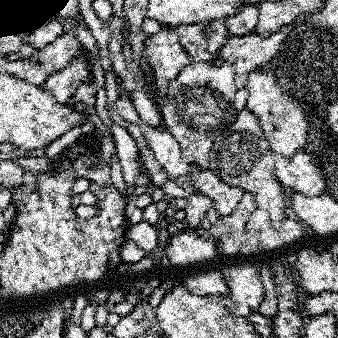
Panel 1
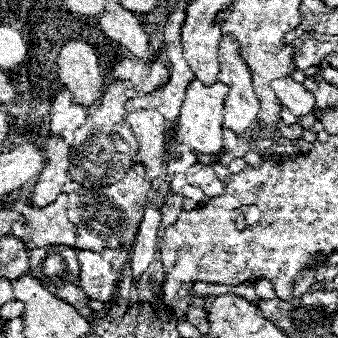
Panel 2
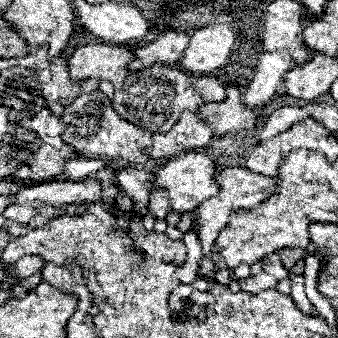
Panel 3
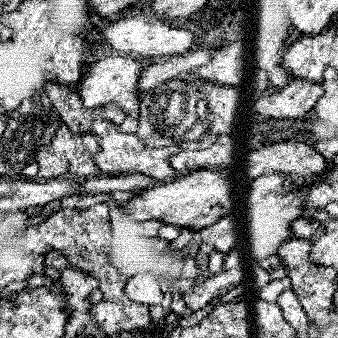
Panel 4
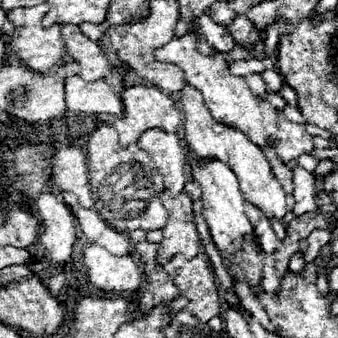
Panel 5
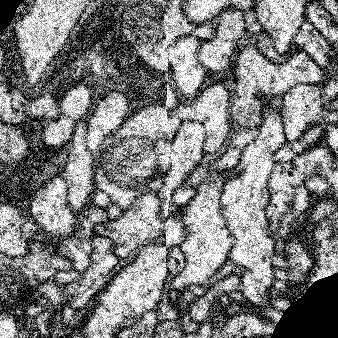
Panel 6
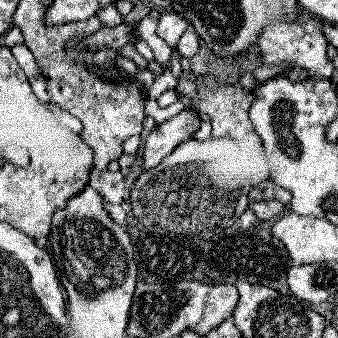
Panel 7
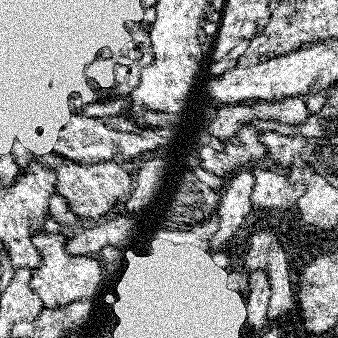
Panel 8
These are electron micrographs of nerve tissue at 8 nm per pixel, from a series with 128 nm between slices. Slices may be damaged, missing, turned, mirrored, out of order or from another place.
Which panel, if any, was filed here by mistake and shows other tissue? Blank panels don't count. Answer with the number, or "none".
7

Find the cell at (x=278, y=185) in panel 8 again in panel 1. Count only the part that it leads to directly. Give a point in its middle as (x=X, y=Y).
(x=283, y=124)

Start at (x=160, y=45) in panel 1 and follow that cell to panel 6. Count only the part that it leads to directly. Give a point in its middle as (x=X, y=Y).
(x=77, y=297)

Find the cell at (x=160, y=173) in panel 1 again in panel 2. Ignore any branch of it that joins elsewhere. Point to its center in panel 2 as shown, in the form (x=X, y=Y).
(x=171, y=211)

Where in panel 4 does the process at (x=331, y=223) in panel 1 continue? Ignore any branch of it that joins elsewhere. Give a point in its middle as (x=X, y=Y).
(x=232, y=66)

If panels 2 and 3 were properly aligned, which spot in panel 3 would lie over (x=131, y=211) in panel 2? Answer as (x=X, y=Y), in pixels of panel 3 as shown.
(x=107, y=139)

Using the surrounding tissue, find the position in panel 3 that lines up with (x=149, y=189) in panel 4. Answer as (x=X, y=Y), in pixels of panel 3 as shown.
(x=121, y=180)

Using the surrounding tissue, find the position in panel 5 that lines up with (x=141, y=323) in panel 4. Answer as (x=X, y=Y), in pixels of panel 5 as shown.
(x=330, y=177)

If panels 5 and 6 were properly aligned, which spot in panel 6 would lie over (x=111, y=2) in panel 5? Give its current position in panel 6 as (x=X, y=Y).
(x=276, y=15)

